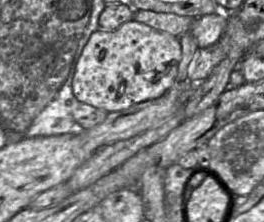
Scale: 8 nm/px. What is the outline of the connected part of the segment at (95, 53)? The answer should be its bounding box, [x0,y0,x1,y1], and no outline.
[72,20,181,113]

